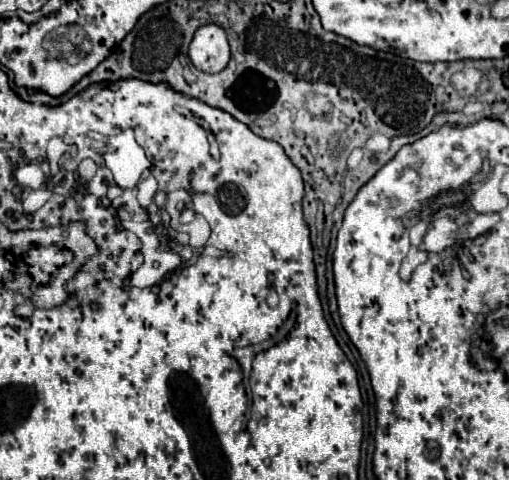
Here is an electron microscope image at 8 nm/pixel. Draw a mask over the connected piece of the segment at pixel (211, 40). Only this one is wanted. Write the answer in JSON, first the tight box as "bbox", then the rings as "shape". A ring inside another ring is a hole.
{"bbox":[188,23,229,71],"shape":[[[213,23],[199,27],[189,45],[188,55],[199,71],[223,71],[229,63],[229,43],[225,31]]]}

